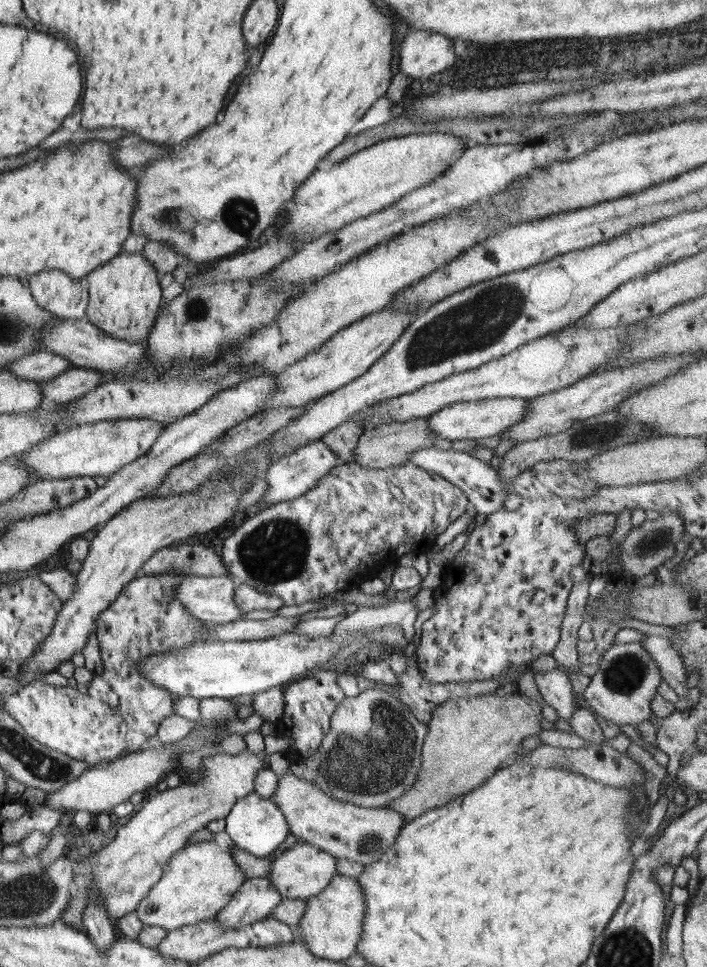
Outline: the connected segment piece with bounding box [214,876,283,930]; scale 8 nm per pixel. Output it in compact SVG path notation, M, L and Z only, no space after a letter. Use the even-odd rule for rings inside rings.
M256 877L245 881L233 894L230 902L217 912L214 920L230 930L242 928L270 916L273 908L281 903L283 896L266 877Z

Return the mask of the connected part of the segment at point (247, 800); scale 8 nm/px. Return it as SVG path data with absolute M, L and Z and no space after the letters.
M252 792L240 798L226 817L226 830L228 837L235 842L235 846L256 856L269 857L277 852L278 846L291 834L282 810L270 799L260 797Z

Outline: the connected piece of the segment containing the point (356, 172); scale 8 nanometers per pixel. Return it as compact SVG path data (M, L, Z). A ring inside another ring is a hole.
M428 131L428 134L422 132L378 142L352 153L340 163L331 164L328 170L316 169L296 189L293 196L296 206L289 210L277 236L296 236L293 240L300 248L323 234L344 228L354 219L380 212L409 192L443 175L470 146L467 140L454 134Z

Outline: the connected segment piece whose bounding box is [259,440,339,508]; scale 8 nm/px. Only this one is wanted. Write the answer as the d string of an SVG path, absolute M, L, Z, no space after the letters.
M322 440L310 442L308 445L302 446L302 448L298 448L296 452L278 459L266 470L270 489L266 491L266 495L264 495L263 500L260 501L259 504L262 504L260 508L284 501L291 501L306 494L309 490L312 490L318 482L321 482L337 465L339 465L338 454L334 454Z

